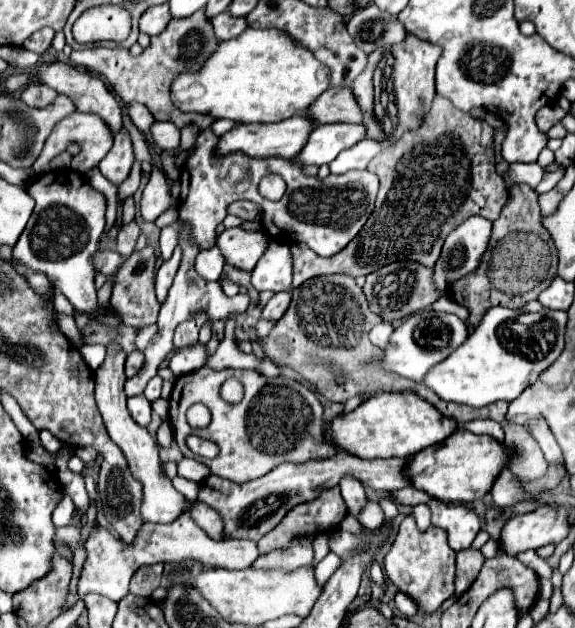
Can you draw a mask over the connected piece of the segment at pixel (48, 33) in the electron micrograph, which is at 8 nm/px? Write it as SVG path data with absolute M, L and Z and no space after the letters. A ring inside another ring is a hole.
M41 28L37 30L35 34L31 34L31 38L27 38L27 42L23 42L23 48L27 50L33 50L37 54L45 54L47 48L51 46L51 40L53 40L53 30L51 28Z

